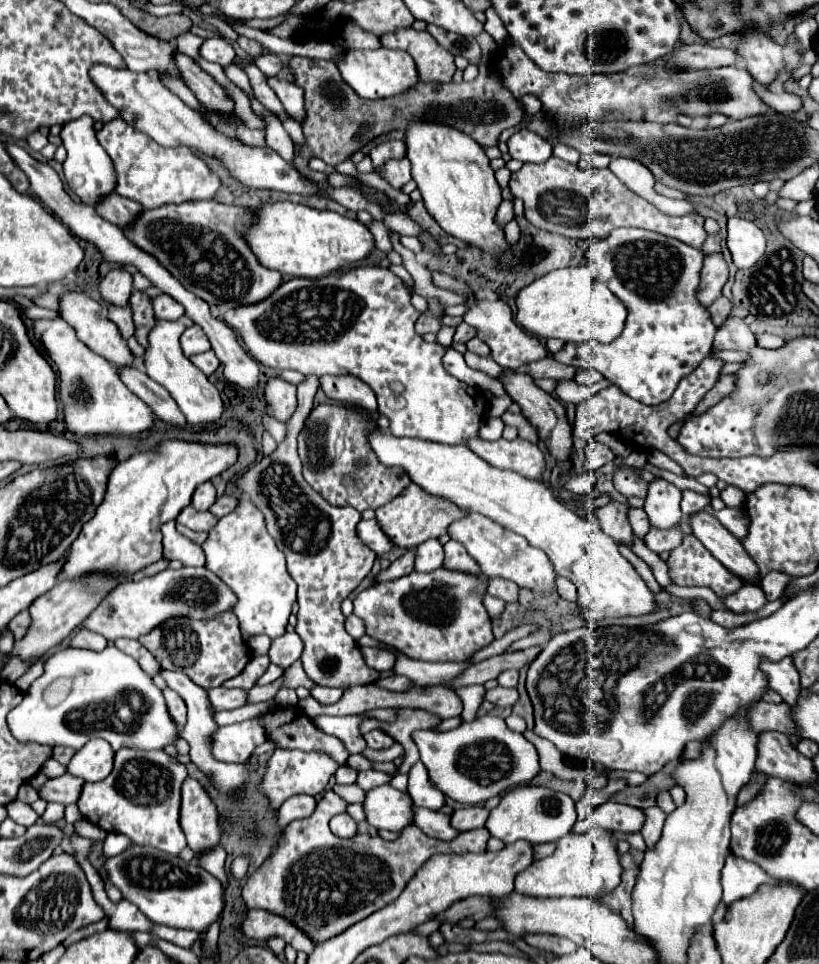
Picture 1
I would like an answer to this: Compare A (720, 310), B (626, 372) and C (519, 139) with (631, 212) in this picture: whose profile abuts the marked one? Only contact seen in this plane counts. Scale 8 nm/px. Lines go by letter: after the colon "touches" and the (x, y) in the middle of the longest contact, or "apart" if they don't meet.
A: apart
B: touches (652, 231)
C: touches (538, 163)

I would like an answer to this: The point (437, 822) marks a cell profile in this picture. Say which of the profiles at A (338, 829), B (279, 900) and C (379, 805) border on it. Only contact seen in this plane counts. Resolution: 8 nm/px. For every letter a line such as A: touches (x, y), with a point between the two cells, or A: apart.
A: apart
B: touches (433, 837)
C: touches (413, 814)

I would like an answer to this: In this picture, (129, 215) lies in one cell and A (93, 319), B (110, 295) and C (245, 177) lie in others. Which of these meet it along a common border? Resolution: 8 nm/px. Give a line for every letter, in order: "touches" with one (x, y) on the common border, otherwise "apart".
A: apart
B: apart
C: apart

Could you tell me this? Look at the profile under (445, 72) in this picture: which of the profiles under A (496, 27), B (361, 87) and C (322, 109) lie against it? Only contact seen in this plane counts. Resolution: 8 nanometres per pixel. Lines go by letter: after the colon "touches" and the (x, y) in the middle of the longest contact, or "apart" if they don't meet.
A: apart
B: touches (410, 55)
C: touches (436, 82)

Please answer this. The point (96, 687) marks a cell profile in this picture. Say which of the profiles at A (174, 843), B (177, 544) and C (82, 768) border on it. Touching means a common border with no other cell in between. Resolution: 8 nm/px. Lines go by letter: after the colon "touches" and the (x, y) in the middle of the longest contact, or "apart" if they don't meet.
A: touches (139, 749)
B: apart
C: touches (102, 739)

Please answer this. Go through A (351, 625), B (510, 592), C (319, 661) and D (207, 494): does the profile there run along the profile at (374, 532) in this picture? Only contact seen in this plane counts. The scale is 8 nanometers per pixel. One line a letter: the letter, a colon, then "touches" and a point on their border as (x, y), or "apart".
A: apart
B: apart
C: touches (363, 542)
D: apart

